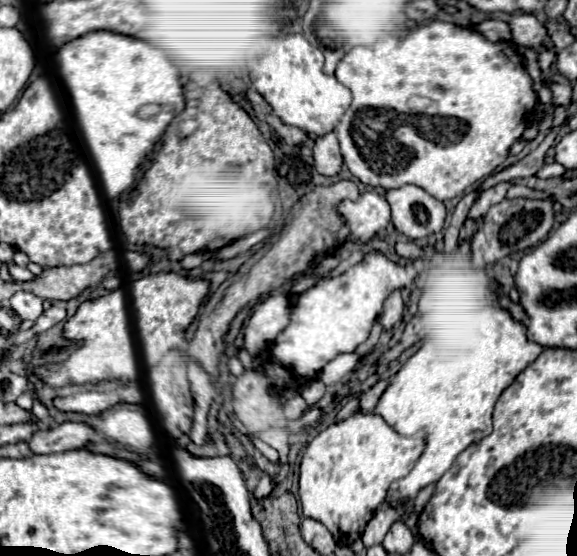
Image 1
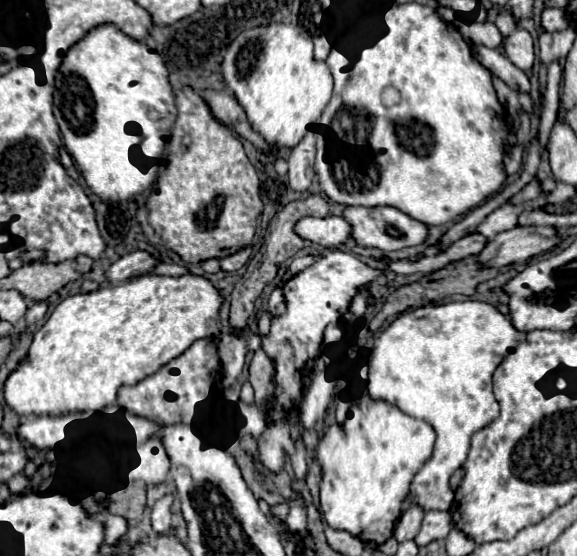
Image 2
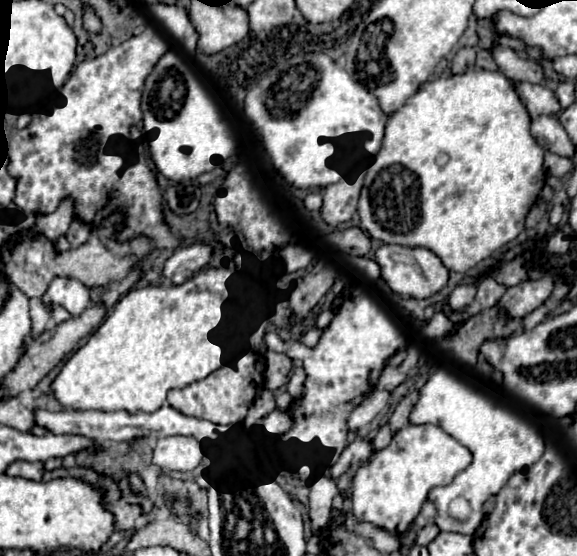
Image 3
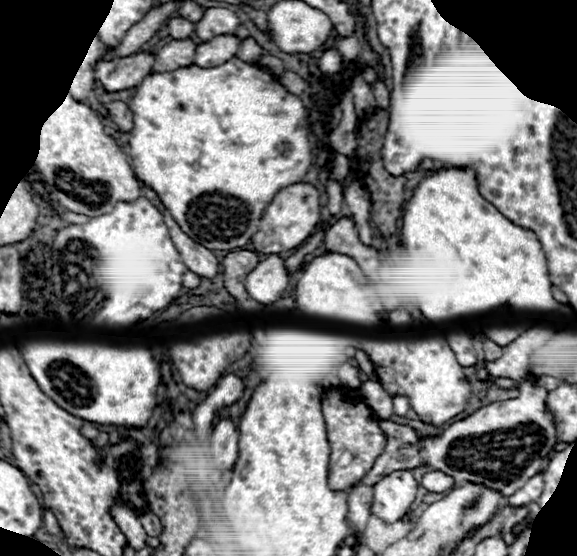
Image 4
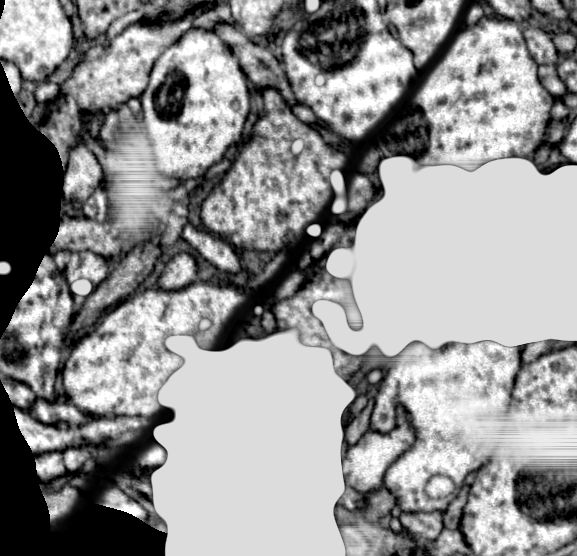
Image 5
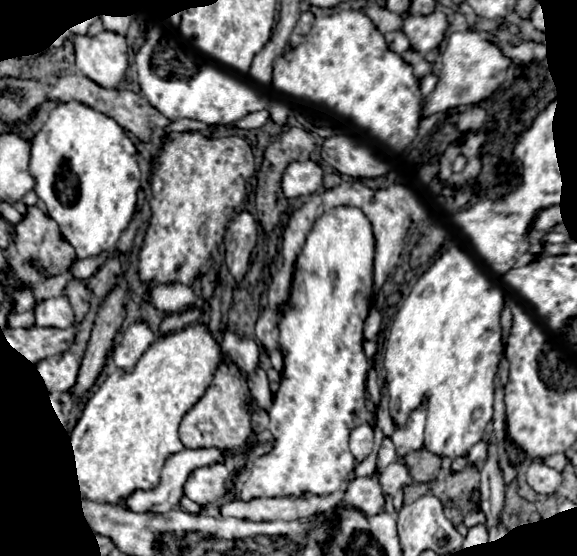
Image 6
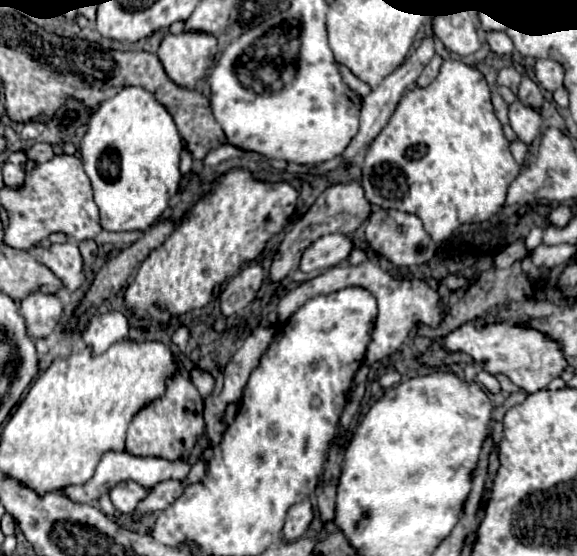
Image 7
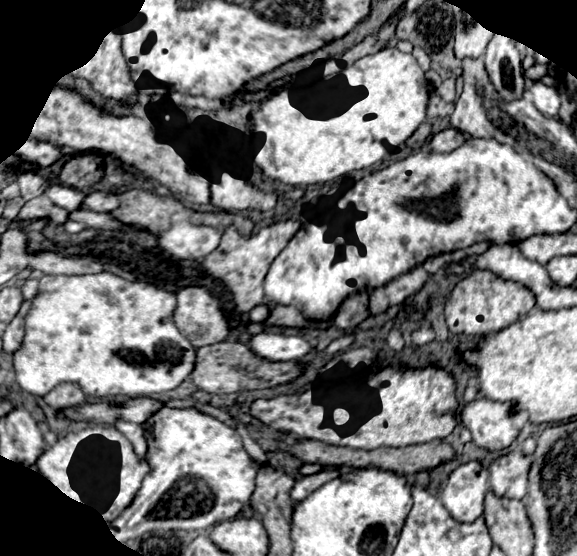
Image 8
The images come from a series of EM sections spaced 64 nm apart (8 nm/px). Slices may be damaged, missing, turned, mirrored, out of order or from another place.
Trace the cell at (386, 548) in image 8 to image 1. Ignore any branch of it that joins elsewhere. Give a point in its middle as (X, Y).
(99, 104)

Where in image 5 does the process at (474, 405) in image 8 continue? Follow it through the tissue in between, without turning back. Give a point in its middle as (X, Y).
(183, 270)

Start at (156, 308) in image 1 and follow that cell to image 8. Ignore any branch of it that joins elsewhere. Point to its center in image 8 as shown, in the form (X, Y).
(559, 364)

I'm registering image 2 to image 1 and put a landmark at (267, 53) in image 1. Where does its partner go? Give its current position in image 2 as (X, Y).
(255, 53)

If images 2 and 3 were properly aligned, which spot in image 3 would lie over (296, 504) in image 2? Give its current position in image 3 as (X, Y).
(321, 488)

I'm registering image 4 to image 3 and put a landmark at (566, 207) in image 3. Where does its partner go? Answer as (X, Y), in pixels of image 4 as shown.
(295, 47)

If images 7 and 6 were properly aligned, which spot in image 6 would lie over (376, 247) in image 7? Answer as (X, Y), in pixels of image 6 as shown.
(339, 167)

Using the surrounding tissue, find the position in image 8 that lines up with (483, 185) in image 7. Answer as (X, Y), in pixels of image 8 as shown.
(84, 287)

